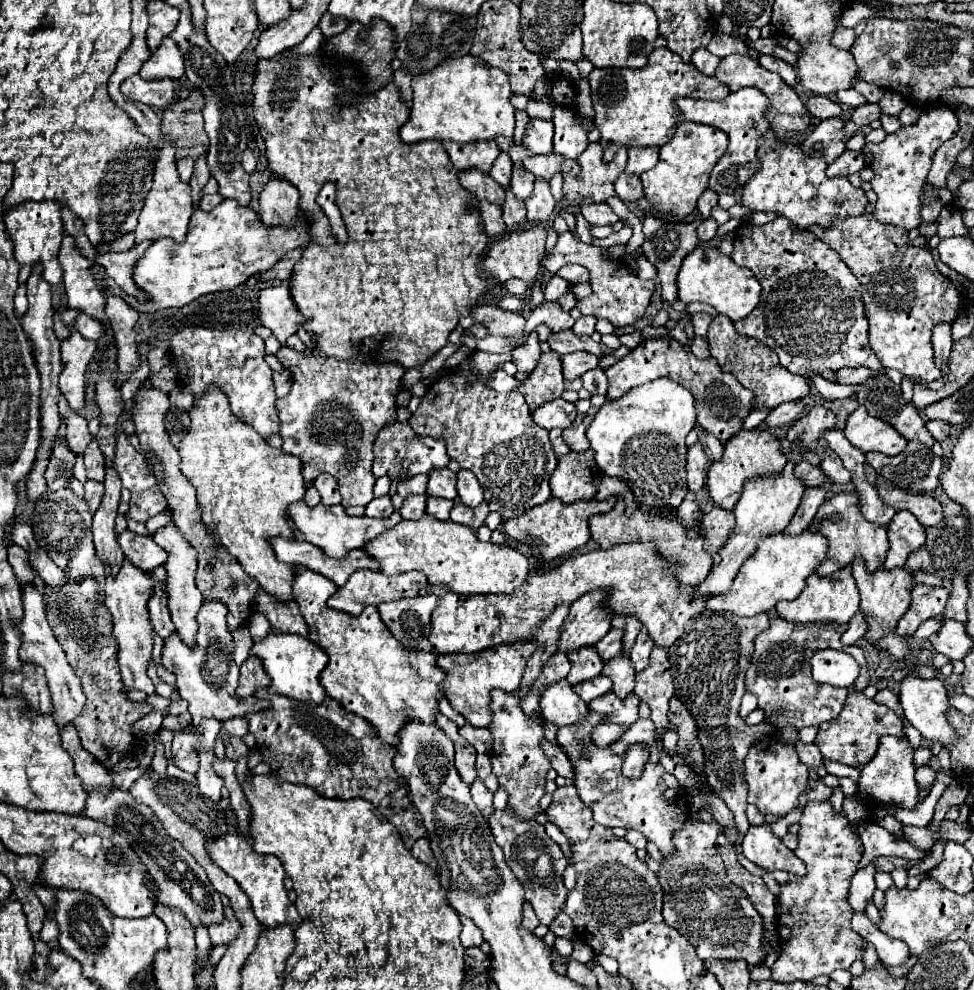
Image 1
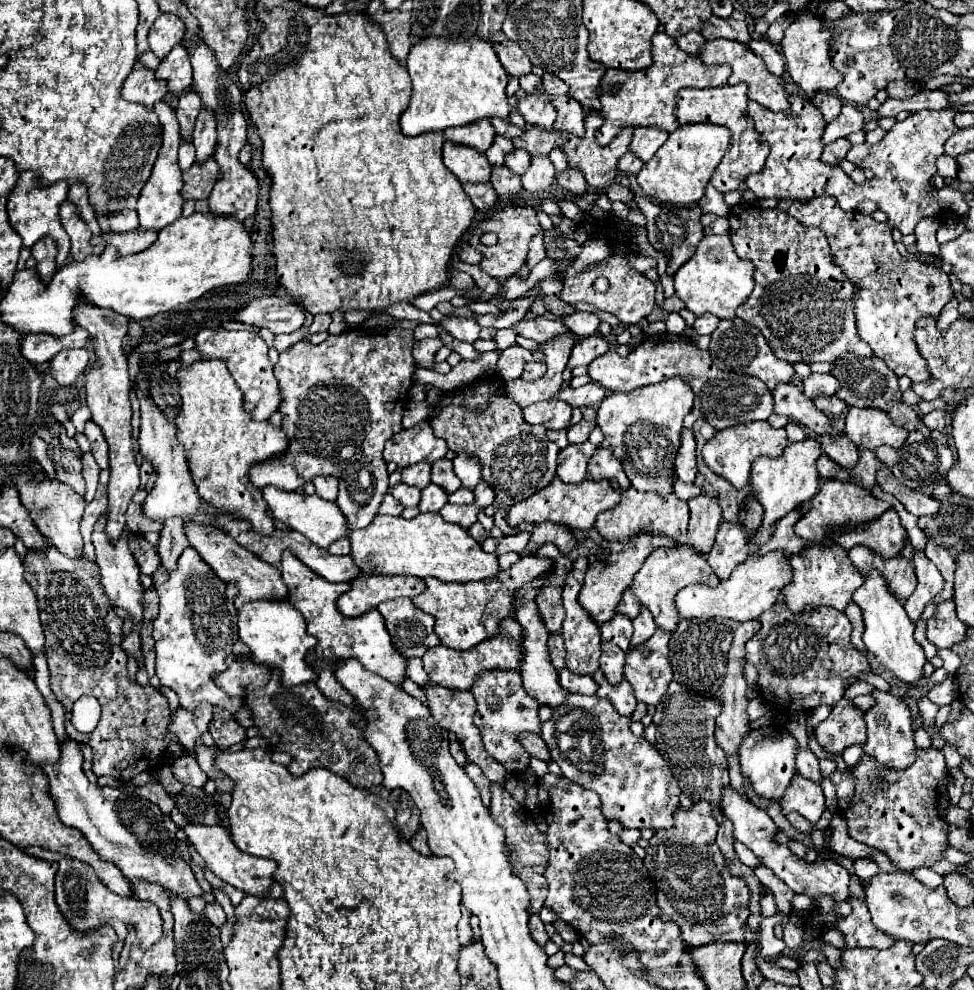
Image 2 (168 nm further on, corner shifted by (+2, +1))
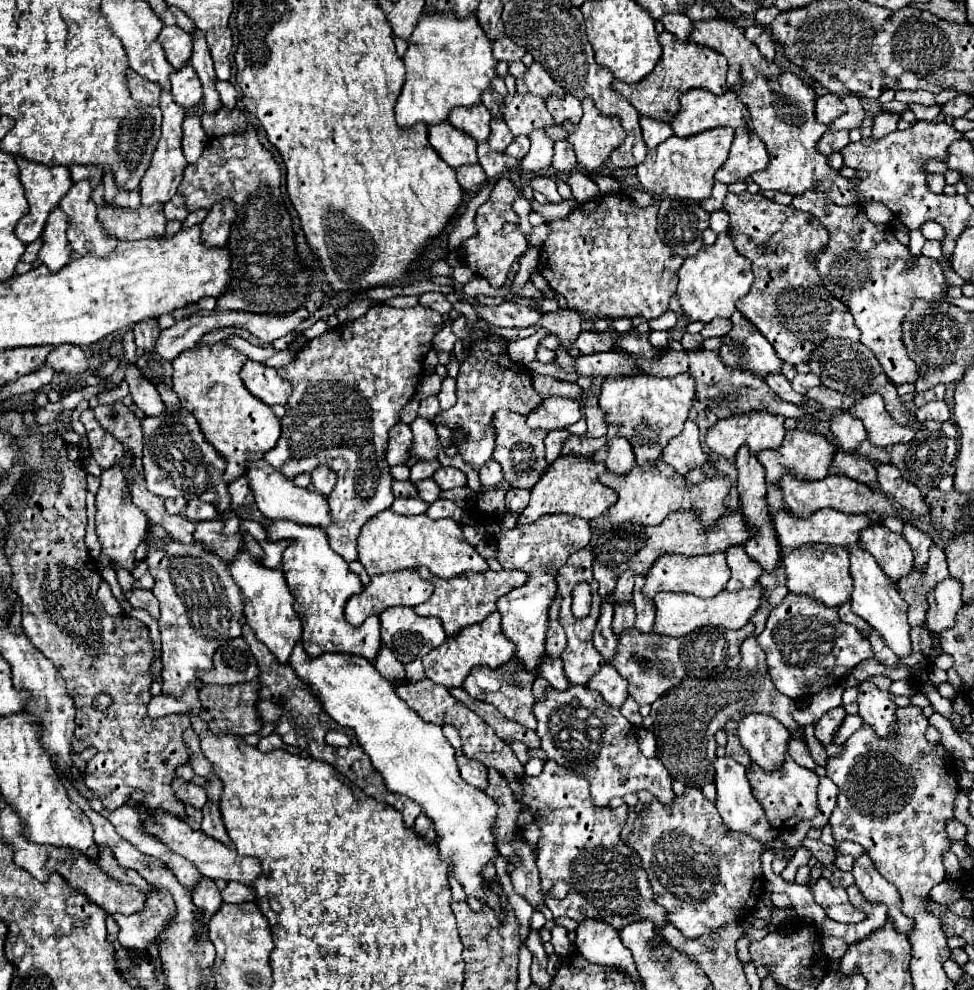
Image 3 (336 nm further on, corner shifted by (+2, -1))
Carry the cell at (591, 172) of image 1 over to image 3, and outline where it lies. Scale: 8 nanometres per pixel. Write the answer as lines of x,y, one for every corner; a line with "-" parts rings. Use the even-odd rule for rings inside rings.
582,103
582,109
584,115
580,123
568,129
568,141
574,145
580,167
592,175
598,173
610,153
624,143
626,133
620,119
600,115
592,103

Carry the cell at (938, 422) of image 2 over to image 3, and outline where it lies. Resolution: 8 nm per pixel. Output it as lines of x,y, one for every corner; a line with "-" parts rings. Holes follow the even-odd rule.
932,401
932,403
926,403
924,407
920,407
916,411
916,419
918,421
938,421
938,423
946,423
950,419
950,411
946,407
944,401

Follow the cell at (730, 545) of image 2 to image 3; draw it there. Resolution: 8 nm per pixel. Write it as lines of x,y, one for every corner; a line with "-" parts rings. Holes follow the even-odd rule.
736,545
728,547
726,549
726,561
728,561
728,567
732,571
732,577
726,585
728,591
746,589
746,587
756,585
756,581
762,573
762,567
760,567
760,563
756,563
754,559
748,557
744,547
736,547

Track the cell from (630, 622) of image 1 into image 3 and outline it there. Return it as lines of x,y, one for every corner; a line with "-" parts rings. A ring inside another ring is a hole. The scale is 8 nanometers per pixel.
624,571
624,575
620,575
618,585
614,589
616,603
632,603
632,587
634,587
632,571

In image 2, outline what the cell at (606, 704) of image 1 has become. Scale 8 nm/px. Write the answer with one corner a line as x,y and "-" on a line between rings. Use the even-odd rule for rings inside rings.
600,669
592,675
592,679
594,679
596,685
598,685
596,695
608,699
620,715
630,717
630,715
634,713
634,709
636,709
636,697
634,697
632,685
630,685
628,681
620,681
620,685
612,685
612,683
604,677
604,673
600,673

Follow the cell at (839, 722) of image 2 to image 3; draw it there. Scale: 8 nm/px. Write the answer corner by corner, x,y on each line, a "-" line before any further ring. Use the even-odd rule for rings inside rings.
836,707
836,709
826,711
826,713
818,719
818,723
814,725
814,729
816,729
816,739
818,739
822,745
832,745
832,743
834,743
834,737
836,737
836,731
838,731
838,727
842,725
844,717
846,717
844,707

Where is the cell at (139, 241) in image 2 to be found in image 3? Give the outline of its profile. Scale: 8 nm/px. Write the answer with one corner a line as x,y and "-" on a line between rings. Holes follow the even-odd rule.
104,205
98,209
98,219
106,235
126,241
126,239
160,239
164,237
166,219
162,207
138,207
136,211
118,209

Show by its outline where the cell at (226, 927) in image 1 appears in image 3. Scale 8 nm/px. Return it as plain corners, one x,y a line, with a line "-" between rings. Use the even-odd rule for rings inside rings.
206,877
200,879
200,883
198,883
192,899
194,899
194,905
198,909
208,911
210,915
216,915
218,909
220,909
220,905
222,905
222,897
220,897
218,887
214,885
212,879
206,879

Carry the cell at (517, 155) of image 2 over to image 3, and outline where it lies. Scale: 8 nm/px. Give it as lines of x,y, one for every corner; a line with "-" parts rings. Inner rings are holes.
514,139
508,147
506,147
506,155
508,157
512,157
512,159
524,159
526,157
526,153
528,153
528,149
530,149
530,139

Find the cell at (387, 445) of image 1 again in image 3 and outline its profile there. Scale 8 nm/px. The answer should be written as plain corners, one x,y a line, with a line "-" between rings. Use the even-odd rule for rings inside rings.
416,417
410,423
410,429
414,433
410,455
418,461
432,461
438,459
438,453
442,451
442,443
438,439
438,433
430,421
424,417

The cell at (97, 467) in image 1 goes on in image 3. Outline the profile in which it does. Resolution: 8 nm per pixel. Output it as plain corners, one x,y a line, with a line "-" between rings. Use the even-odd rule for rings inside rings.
92,409
84,411
80,421
86,427
86,435
88,435
88,441
90,441
90,453
96,459
96,463
102,469
108,469
108,467
116,465
124,457
122,443
100,427
100,423
94,419
94,411

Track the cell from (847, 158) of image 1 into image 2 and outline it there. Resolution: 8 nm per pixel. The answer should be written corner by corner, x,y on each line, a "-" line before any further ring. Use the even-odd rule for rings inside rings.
848,139
832,141
832,143
824,145
822,161
824,161
824,163
830,163
830,165
838,165
838,163
846,157
846,153
848,153
848,149
850,149
850,147
852,147
852,143
850,143

